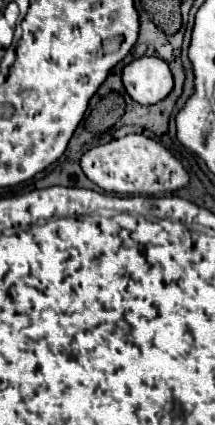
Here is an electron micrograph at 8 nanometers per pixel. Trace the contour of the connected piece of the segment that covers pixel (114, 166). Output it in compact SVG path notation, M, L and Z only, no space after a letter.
M128 134L120 140L110 140L108 144L88 150L82 156L82 170L94 184L114 194L156 196L162 192L174 192L188 184L184 166L164 148L159 139L146 138L142 134Z

